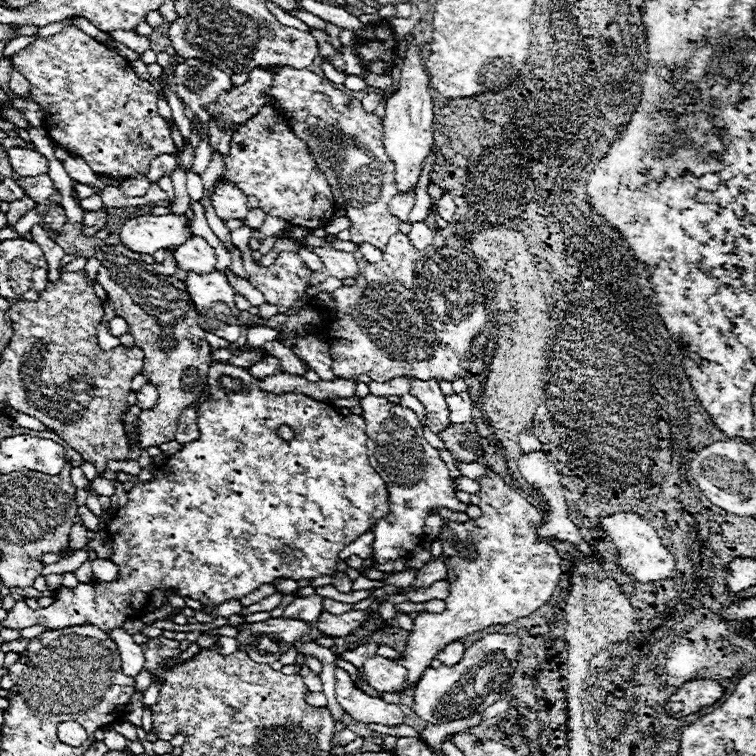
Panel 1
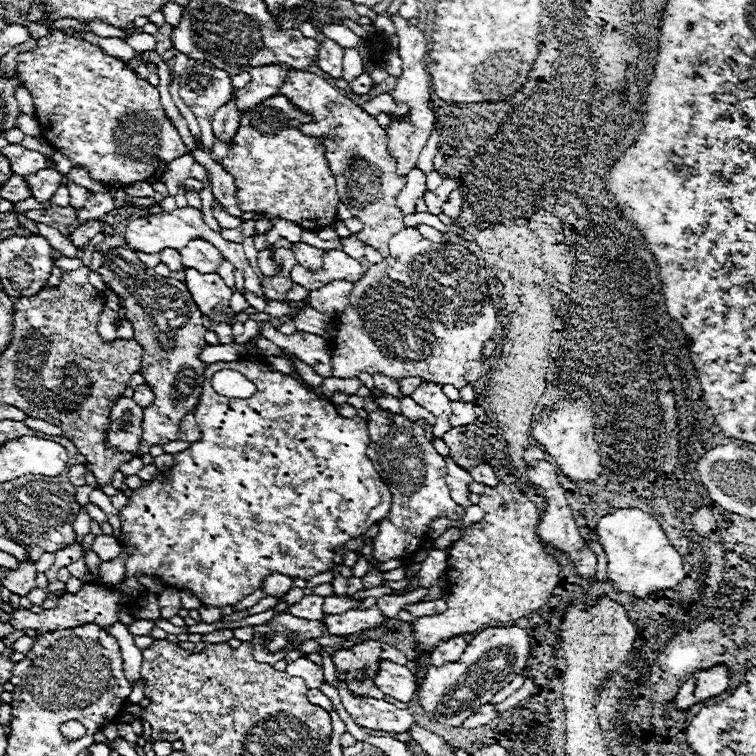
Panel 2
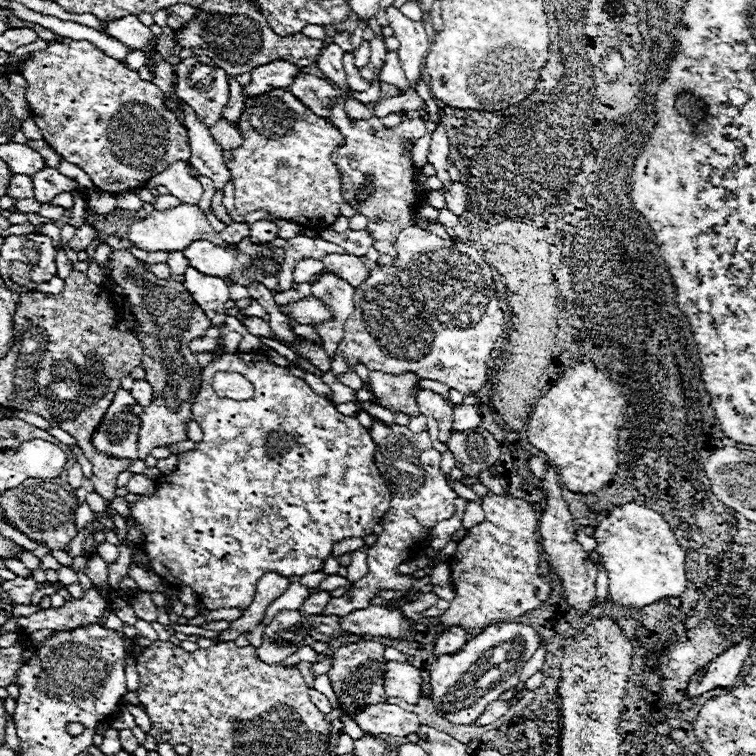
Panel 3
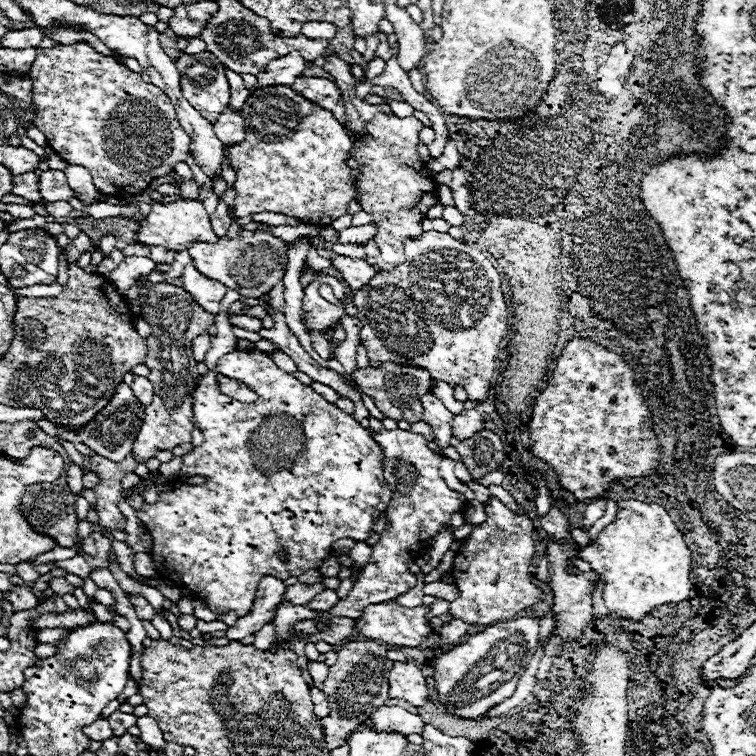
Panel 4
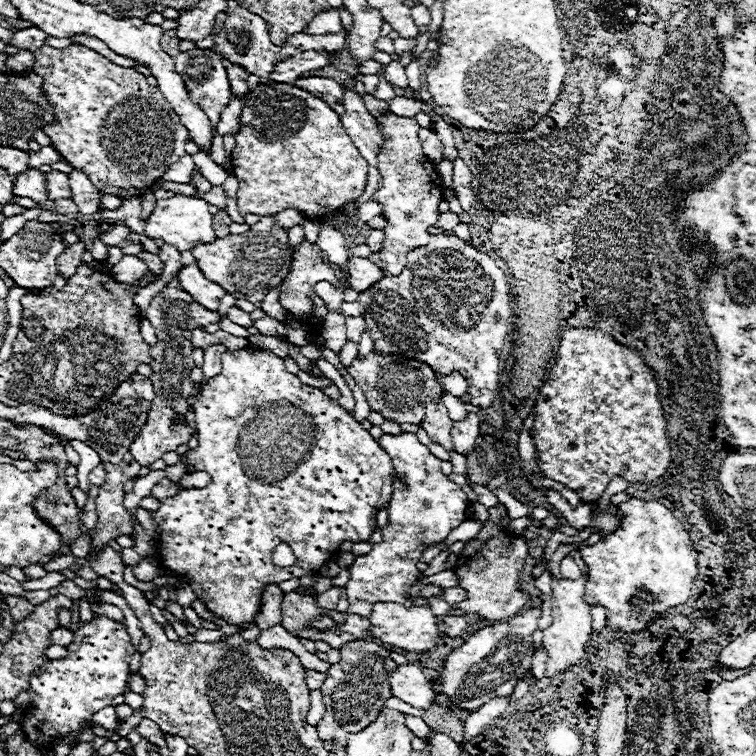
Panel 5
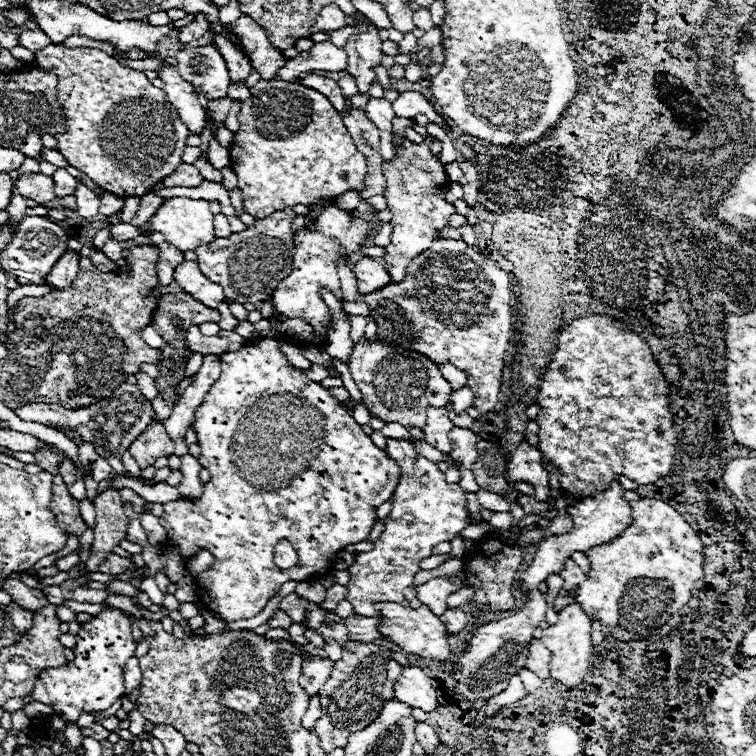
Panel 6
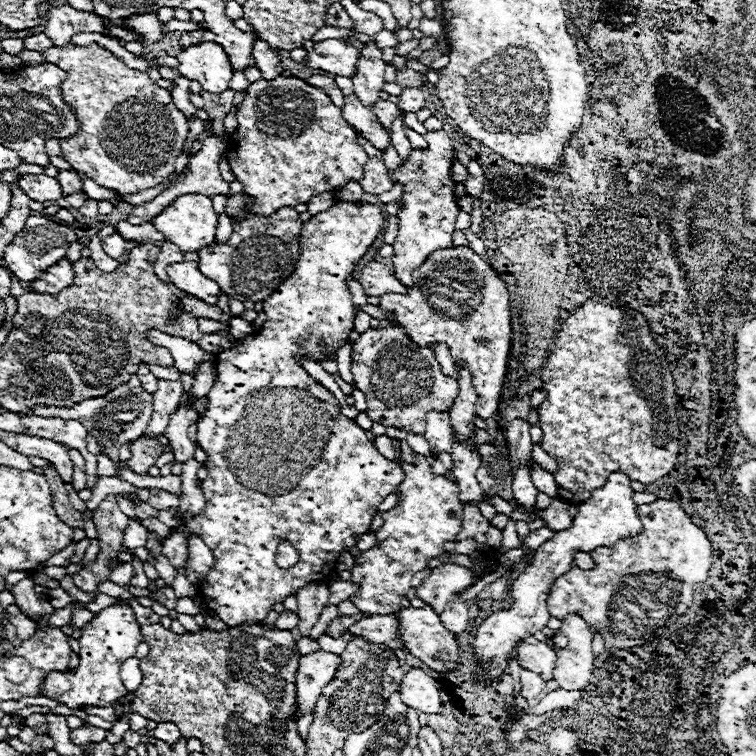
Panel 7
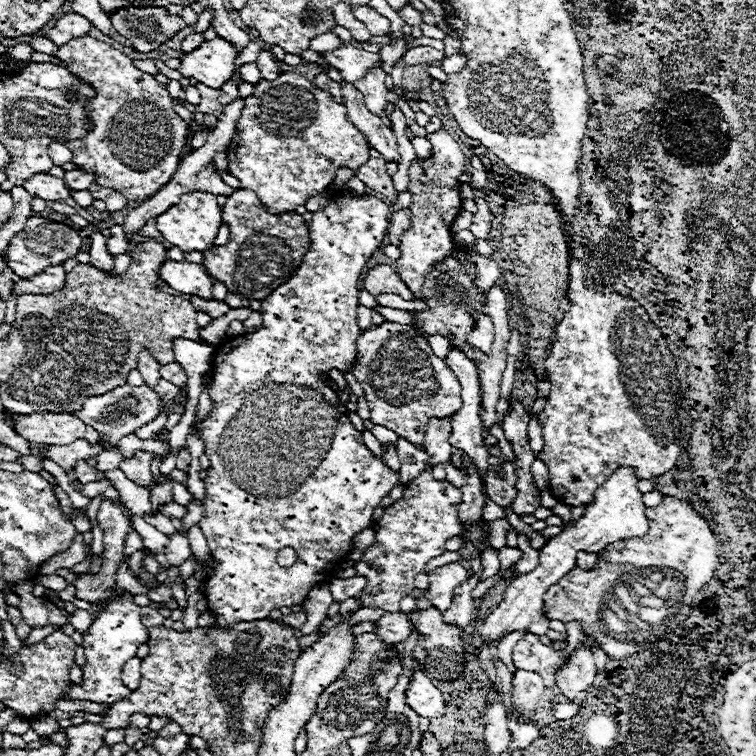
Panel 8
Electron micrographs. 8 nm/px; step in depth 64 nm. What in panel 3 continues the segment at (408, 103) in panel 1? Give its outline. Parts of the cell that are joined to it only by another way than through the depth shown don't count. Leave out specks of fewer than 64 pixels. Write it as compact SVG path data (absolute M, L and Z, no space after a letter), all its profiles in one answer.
M390 6L386 10L386 14L388 14L388 20L390 20L390 26L394 28L394 36L400 42L398 58L400 58L402 70L406 74L406 80L408 80L410 88L416 92L418 80L422 78L424 58L428 56L428 50L430 50L430 40L426 36L424 24L422 22L412 22L410 18L406 18L394 6Z

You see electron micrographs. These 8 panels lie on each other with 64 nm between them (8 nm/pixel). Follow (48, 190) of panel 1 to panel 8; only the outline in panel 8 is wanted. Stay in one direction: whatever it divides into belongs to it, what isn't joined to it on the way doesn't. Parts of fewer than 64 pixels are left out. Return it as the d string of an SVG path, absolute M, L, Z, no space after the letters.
M70 170L64 174L64 182L70 190L86 190L94 182L94 176L90 176L82 170Z

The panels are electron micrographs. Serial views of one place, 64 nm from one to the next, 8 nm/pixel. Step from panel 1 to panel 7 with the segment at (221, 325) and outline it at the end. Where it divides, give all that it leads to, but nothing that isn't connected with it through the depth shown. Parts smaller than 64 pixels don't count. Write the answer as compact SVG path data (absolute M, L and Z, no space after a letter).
M174 262L166 268L170 282L176 284L180 290L184 290L186 294L206 302L206 304L216 304L218 296L220 296L220 286L206 278L200 268L198 262Z

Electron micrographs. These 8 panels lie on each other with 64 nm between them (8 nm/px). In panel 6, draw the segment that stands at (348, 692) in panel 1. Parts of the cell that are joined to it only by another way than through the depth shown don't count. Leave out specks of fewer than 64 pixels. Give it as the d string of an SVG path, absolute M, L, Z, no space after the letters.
M416 722L416 736L418 736L418 742L424 746L426 754L434 754L436 752L436 746L440 742L438 742L438 736L432 730L432 726L428 726L426 722Z

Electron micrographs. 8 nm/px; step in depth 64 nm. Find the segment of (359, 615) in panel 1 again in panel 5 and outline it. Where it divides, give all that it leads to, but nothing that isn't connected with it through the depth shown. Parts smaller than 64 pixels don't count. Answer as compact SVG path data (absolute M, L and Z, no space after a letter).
M374 604L372 606L372 614L368 616L370 620L370 636L398 646L406 652L422 652L422 650L430 650L432 646L436 646L436 640L440 640L440 630L436 624L436 616L432 614L430 606L412 606L406 608L402 604Z

